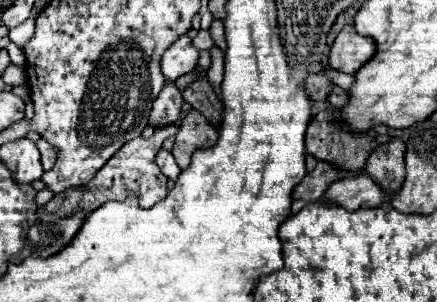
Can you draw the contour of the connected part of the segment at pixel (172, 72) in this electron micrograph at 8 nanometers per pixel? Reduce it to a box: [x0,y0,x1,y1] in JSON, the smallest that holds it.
[161,36,199,80]

